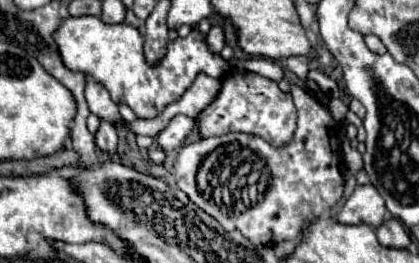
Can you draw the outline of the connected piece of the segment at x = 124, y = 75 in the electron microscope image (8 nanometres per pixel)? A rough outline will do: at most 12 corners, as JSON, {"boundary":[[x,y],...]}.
{"boundary":[[66,18],[54,34],[70,70],[116,104],[156,118],[200,72],[230,64],[194,28],[146,64],[138,28]]}

